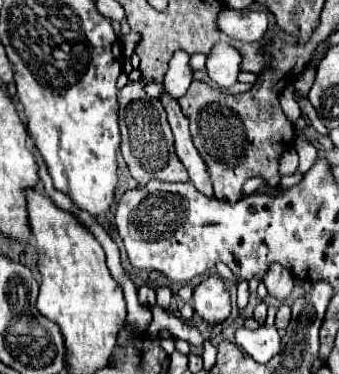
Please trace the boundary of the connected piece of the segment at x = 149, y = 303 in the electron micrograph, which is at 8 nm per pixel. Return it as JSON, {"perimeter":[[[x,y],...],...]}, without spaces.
{"perimeter":[[[147,285],[139,287],[139,303],[143,307],[153,307],[155,305],[155,289],[147,287]]]}

